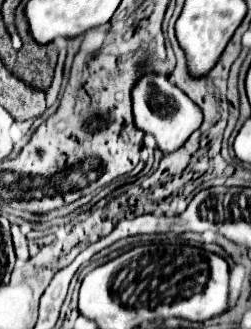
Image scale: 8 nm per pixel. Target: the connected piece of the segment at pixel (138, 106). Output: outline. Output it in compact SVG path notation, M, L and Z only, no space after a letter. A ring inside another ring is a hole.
M147 73L143 77L139 77L131 89L131 103L133 103L133 119L135 125L145 131L151 133L157 141L157 147L163 153L171 153L175 149L179 149L183 145L183 141L189 139L189 135L201 125L203 115L201 109L175 85L171 85L167 81L167 77L163 75L155 75L155 73Z

